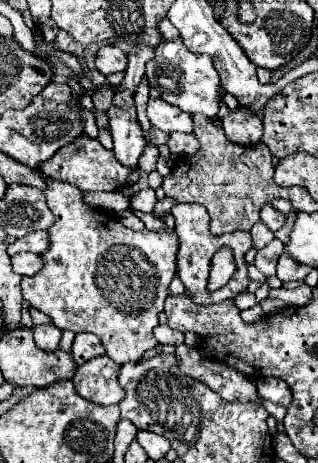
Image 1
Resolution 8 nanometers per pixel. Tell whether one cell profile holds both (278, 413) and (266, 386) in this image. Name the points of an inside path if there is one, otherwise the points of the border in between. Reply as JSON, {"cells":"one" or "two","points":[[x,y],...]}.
{"cells":"two","points":[[258,394],[262,395],[266,400],[269,400],[270,402],[283,406],[287,409]]}

